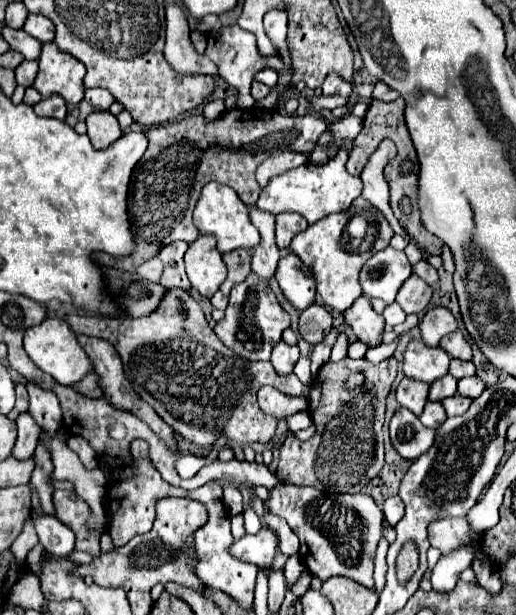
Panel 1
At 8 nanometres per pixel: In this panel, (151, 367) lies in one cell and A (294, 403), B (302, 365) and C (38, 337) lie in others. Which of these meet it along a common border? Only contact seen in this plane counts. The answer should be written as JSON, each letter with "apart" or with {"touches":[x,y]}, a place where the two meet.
{"A":{"touches":[280,392]},"B":{"touches":[298,377]},"C":{"touches":[69,327]}}

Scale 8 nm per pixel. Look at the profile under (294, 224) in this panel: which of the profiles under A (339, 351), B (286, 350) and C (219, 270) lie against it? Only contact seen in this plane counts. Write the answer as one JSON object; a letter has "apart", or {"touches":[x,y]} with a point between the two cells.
{"A":"apart","B":"apart","C":"apart"}

